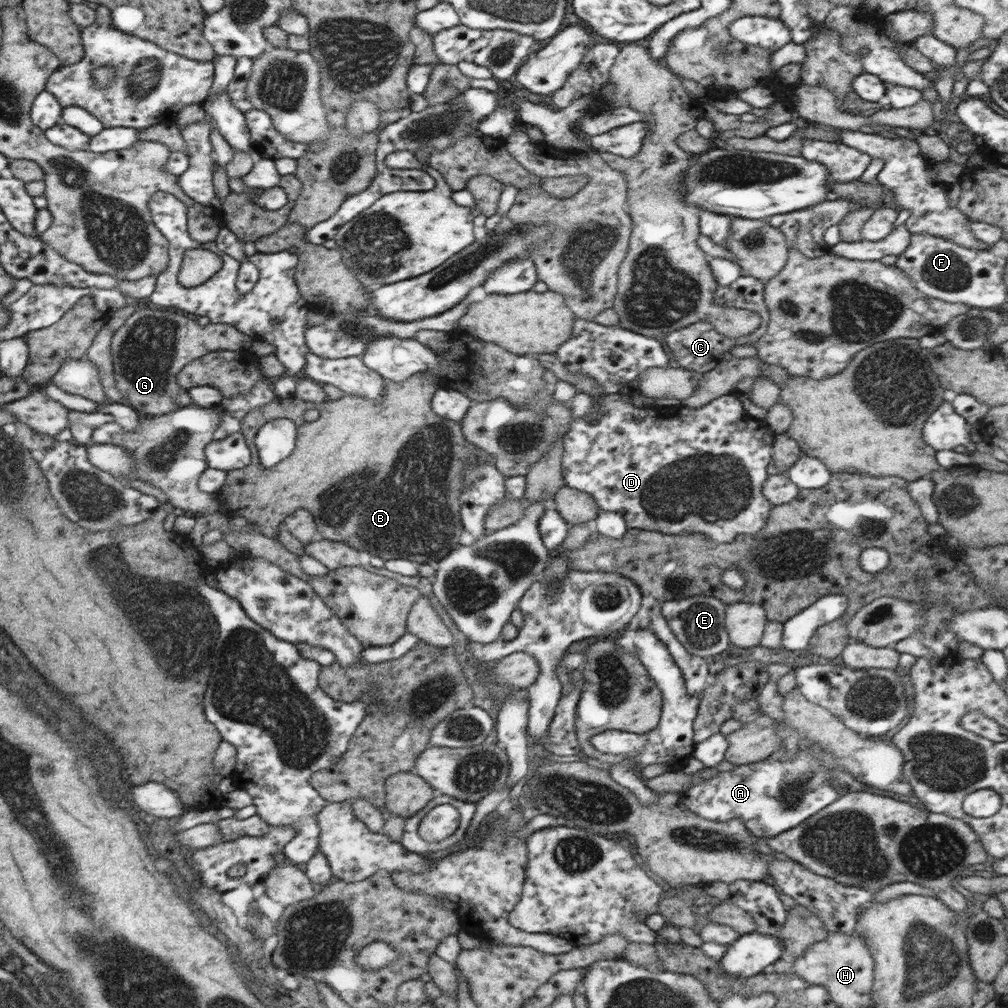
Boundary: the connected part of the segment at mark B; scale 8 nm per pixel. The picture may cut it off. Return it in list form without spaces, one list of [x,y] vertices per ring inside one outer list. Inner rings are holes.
[[[422,371],[402,382],[383,379],[384,397],[374,401],[343,394],[338,400],[311,403],[280,393],[270,404],[252,410],[242,420],[240,431],[250,449],[251,463],[227,473],[222,489],[223,512],[229,518],[244,516],[248,522],[258,524],[266,537],[274,539],[278,538],[280,525],[288,515],[296,509],[306,509],[313,514],[319,537],[324,536],[324,539],[348,543],[359,551],[367,550],[376,556],[384,556],[388,550],[390,554],[386,560],[410,559],[410,554],[434,554],[438,560],[444,558],[458,548],[461,540],[460,496],[464,490],[464,468],[471,462],[470,457],[475,458],[474,452],[480,456],[490,454],[478,450],[476,445],[464,438],[460,422],[434,413],[431,400],[441,388],[434,373]],[[314,410],[318,412],[318,418],[308,422],[304,414]],[[274,419],[292,419],[295,422],[296,444],[288,458],[272,468],[263,468],[254,443],[255,436],[263,424]]]

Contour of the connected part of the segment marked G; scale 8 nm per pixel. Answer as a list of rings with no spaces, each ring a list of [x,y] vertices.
[[[142,308],[129,316],[126,324],[112,336],[114,381],[125,403],[142,417],[168,414],[193,404],[187,390],[178,386],[176,378],[184,366],[209,352],[248,350],[254,340],[228,324],[210,323],[202,327],[197,320],[174,314],[172,310]]]

